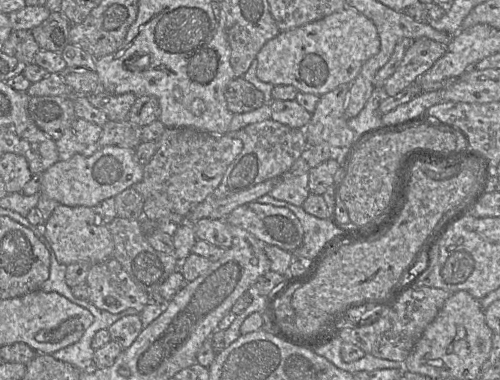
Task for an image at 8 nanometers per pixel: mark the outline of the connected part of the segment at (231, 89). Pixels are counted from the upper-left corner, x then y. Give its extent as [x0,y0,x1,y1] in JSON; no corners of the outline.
[225,77,264,112]

